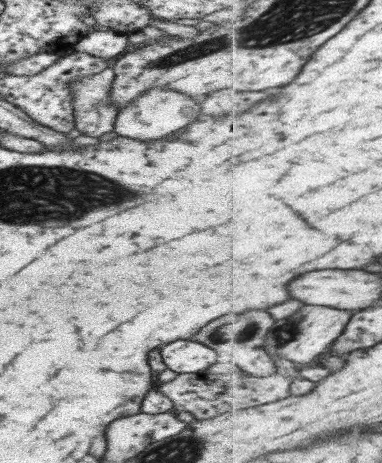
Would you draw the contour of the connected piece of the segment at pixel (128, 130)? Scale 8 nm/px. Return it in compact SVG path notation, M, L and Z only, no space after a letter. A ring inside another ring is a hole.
M153 87L135 97L128 105L118 109L113 131L120 137L136 139L136 141L154 141L162 139L198 117L198 101L187 95L176 93L167 87Z

